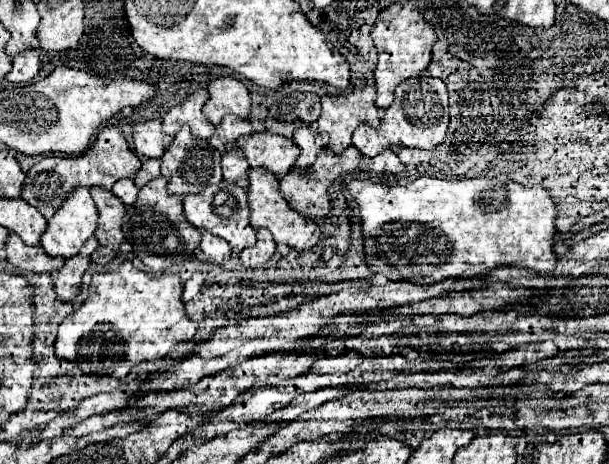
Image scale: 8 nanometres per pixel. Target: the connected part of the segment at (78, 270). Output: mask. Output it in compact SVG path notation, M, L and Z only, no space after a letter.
M74 255L70 257L64 267L58 271L56 277L56 293L62 301L72 301L78 293L80 293L80 285L82 285L82 275L86 273L90 265L90 257L84 255Z

